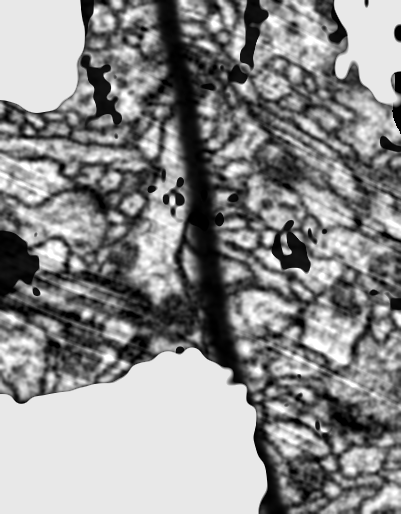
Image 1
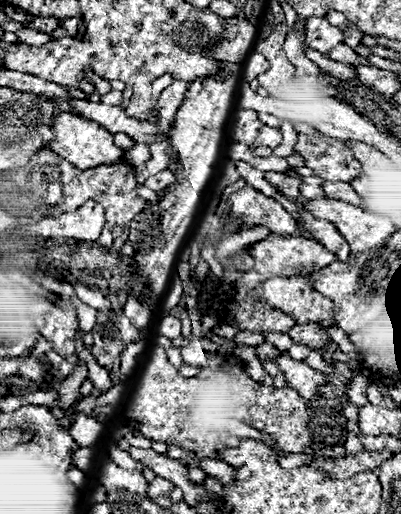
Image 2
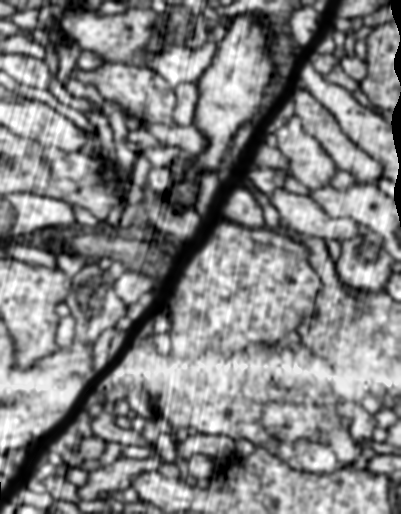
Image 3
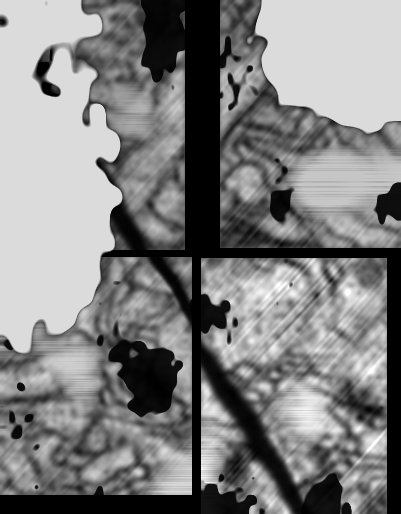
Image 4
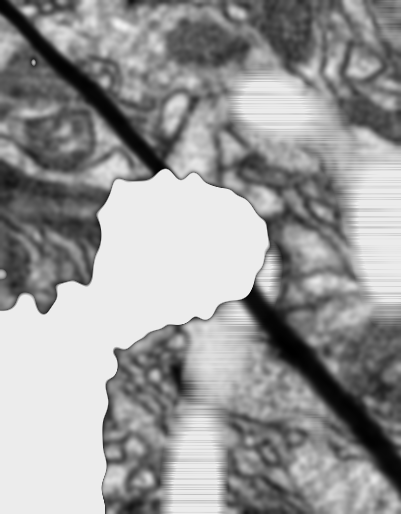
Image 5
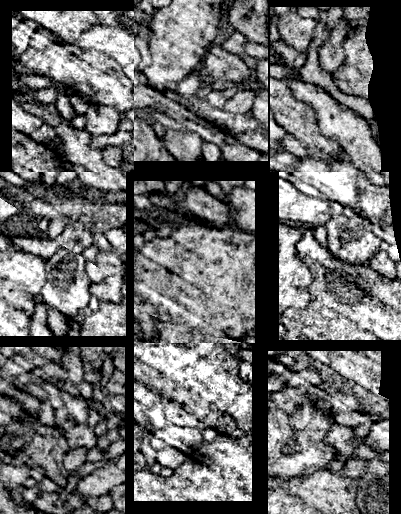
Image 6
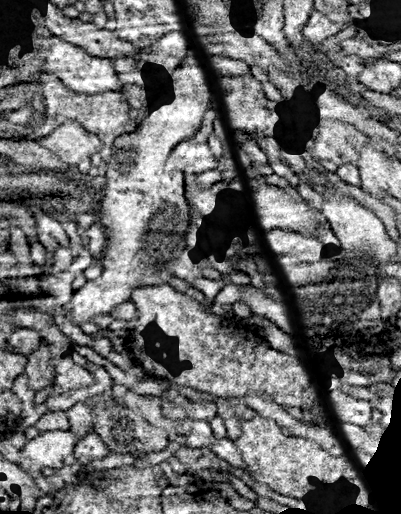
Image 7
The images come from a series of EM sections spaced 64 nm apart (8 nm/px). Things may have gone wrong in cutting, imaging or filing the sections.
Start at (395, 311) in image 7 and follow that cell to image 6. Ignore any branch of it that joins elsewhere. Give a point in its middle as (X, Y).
(381, 263)

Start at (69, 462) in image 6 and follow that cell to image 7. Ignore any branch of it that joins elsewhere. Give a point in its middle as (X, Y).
(52, 420)

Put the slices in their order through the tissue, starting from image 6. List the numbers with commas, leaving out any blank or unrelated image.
6, 3, 4, 1, 2, 5, 7

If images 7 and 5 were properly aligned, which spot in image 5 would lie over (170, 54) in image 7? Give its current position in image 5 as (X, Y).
(175, 115)

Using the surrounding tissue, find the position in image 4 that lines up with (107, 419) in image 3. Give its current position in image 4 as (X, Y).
(114, 400)

